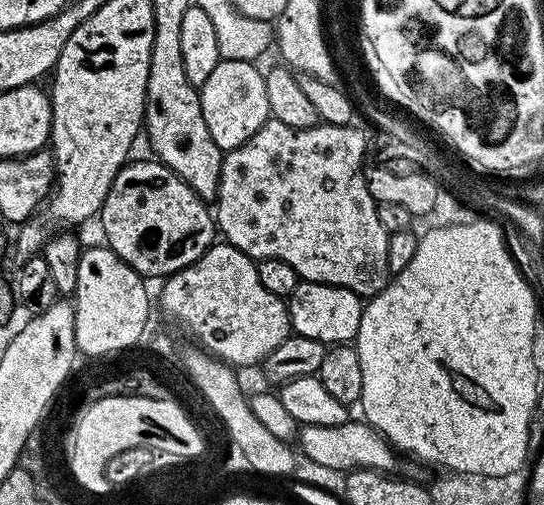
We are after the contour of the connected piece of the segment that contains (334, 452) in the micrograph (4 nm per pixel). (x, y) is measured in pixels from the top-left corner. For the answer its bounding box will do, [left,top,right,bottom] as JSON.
[296,419,400,475]

